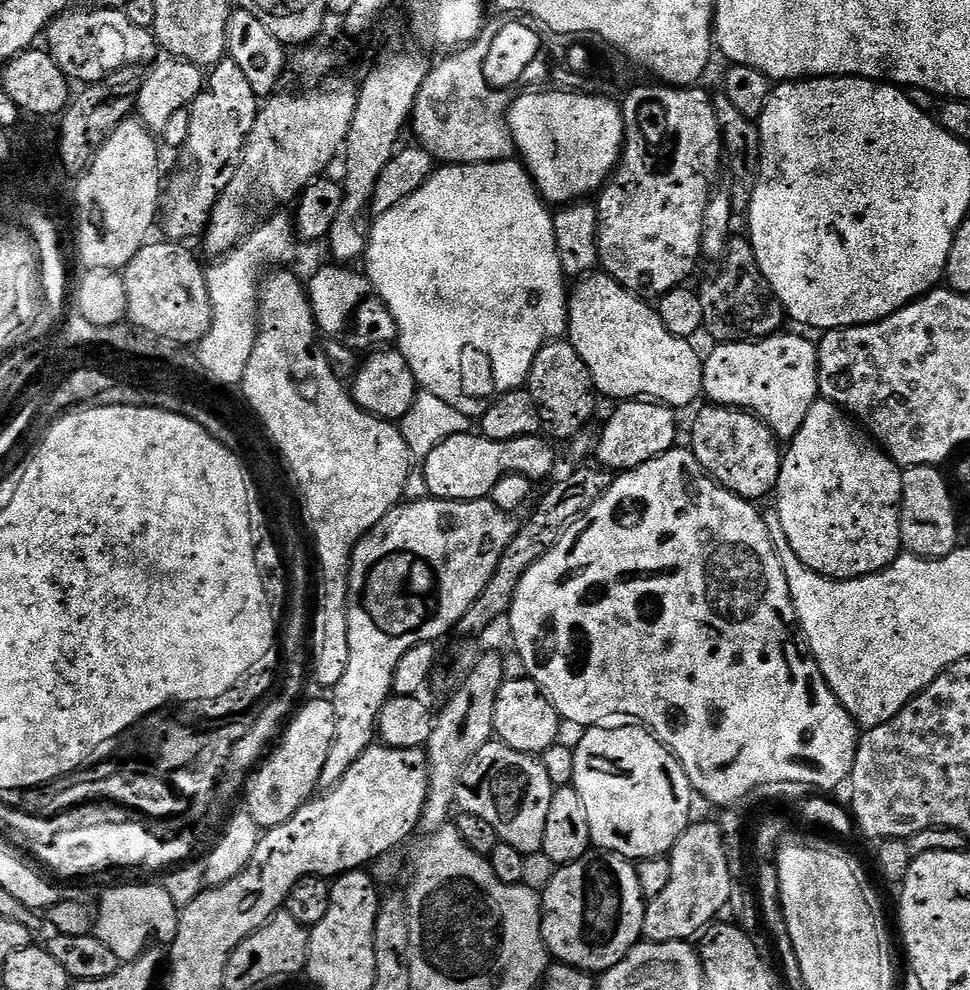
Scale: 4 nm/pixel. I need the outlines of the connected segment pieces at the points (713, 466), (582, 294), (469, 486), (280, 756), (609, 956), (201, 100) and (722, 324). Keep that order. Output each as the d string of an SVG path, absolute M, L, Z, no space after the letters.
M709 403L692 420L692 444L690 451L700 464L700 471L711 480L722 485L727 492L733 492L744 500L760 502L763 496L771 497L776 490L776 483L780 477L780 462L782 448L776 435L758 419L757 416L742 408L727 408L721 404Z
M592 274L577 284L580 285L576 289L573 287L570 292L566 336L574 350L578 350L582 362L586 362L601 397L609 396L612 402L643 398L649 402L666 404L673 410L681 410L696 399L701 399L704 391L704 361L701 353L692 349L692 340L683 340L670 334L670 330L662 326L659 311L653 305L651 308L647 299L629 292L607 274Z
M472 432L450 436L438 444L423 459L422 473L429 493L438 494L441 488L464 488L463 499L487 499L502 477L509 473L522 474L534 484L546 479L556 466L553 443L545 437L527 435L510 442L494 443L492 439Z
M331 699L306 700L287 721L275 747L247 777L248 785L245 788L243 785L242 796L244 792L244 800L248 803L245 804L246 811L262 830L282 826L282 822L294 818L297 810L317 795L316 787L321 787L322 770L326 758L330 758L330 746L336 737L336 715Z
M611 854L589 855L583 860L557 867L550 886L542 893L542 915L540 929L549 957L561 964L581 968L583 972L603 974L618 966L641 943L644 934L644 909L646 901L642 888L638 886L635 867L622 856Z
M225 58L211 69L206 80L206 90L200 93L190 108L186 153L192 159L192 176L178 173L162 196L163 235L169 241L191 242L207 228L208 219L222 190L226 190L226 186L230 186L230 178L234 178L236 165L244 152L244 143L261 107L261 101L250 87L246 74L242 74L238 62Z
M741 236L727 241L728 253L720 264L720 277L698 288L704 315L703 331L709 332L716 344L765 340L767 336L777 335L786 324L784 307L758 266L751 239Z

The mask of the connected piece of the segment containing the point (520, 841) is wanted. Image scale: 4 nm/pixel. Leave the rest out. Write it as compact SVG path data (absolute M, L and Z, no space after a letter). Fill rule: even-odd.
M493 738L462 770L456 802L461 813L469 812L494 826L501 844L514 846L514 850L529 856L542 849L553 791L543 759L514 750Z

